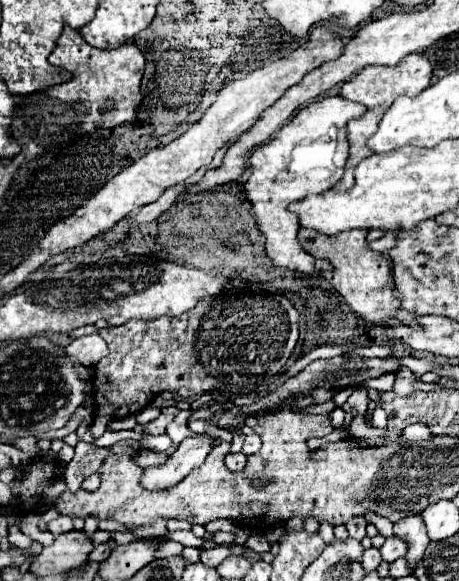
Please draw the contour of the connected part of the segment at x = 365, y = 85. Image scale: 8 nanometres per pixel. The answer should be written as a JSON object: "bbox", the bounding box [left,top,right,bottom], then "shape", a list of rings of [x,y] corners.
{"bbox":[335,52,433,190],"shape":[[[413,52],[409,56],[405,56],[397,66],[387,68],[387,66],[367,66],[363,70],[359,70],[351,80],[347,80],[341,88],[341,96],[353,102],[359,102],[363,106],[367,106],[367,112],[357,118],[351,120],[347,124],[347,138],[349,138],[349,160],[345,164],[345,176],[341,178],[341,182],[335,186],[335,190],[349,190],[353,186],[353,168],[371,154],[371,150],[367,150],[367,138],[377,130],[385,110],[393,104],[393,100],[399,94],[407,94],[407,96],[417,96],[421,90],[425,90],[431,84],[431,76],[433,76],[433,66],[429,62],[429,58],[425,54]]]}

